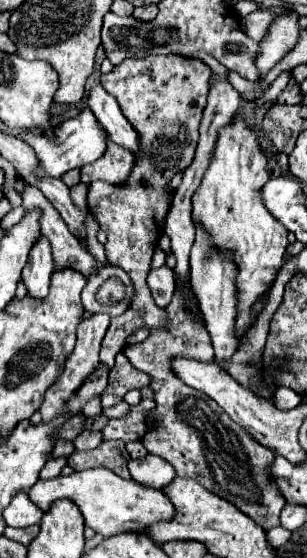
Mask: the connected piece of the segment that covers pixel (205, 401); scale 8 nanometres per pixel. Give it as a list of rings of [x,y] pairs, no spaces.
[[[184,305],[184,315],[166,315],[166,329],[150,329],[150,337],[138,344],[126,346],[124,354],[130,363],[138,369],[150,375],[150,389],[154,391],[156,401],[156,427],[144,435],[142,445],[148,449],[148,453],[158,455],[166,459],[178,473],[178,477],[192,477],[200,485],[204,485],[208,491],[216,493],[218,497],[230,501],[240,511],[244,511],[250,519],[254,519],[262,529],[272,529],[280,525],[280,511],[286,505],[284,499],[280,499],[280,493],[276,491],[276,483],[268,479],[268,463],[272,463],[274,453],[266,447],[262,447],[246,429],[242,429],[238,423],[234,423],[224,409],[212,401],[208,395],[188,387],[186,383],[178,381],[176,375],[170,369],[170,361],[176,357],[193,358],[205,363],[214,361],[214,349],[211,338],[204,327],[200,307],[188,307]]]

